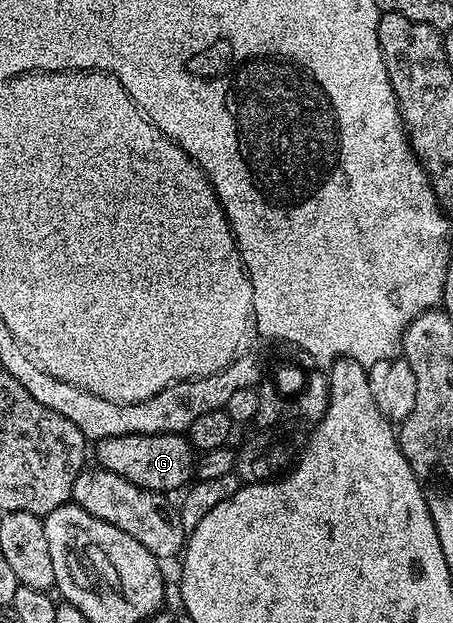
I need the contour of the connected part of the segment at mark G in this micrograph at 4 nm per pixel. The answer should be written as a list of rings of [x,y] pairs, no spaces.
[[[183,434],[123,435],[95,440],[95,462],[147,491],[179,492],[193,482],[197,456]]]

